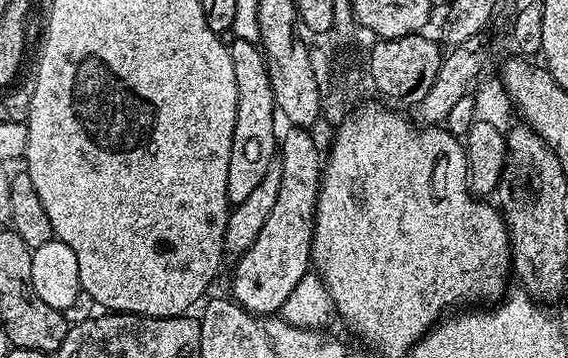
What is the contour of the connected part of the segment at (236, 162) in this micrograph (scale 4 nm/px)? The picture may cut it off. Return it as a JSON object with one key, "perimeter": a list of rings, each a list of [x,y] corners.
{"perimeter":[[[236,40],[228,47],[232,55],[232,72],[236,74],[236,127],[232,139],[232,155],[228,159],[228,199],[231,206],[244,203],[260,179],[276,160],[276,133],[274,137],[274,117],[276,106],[270,82],[270,67],[266,54],[253,41]]]}

